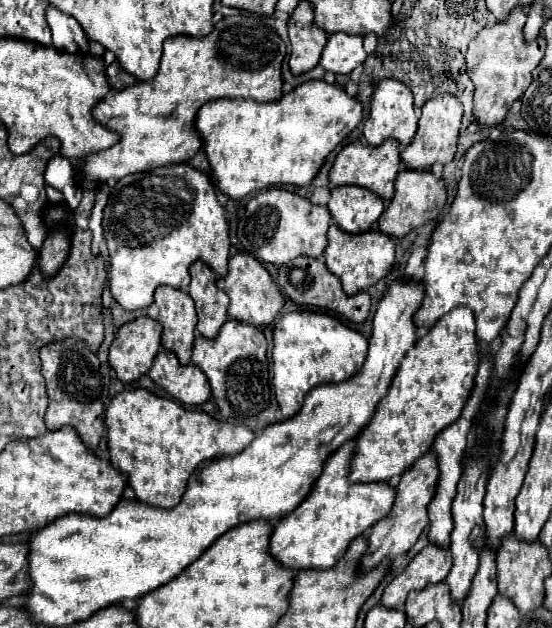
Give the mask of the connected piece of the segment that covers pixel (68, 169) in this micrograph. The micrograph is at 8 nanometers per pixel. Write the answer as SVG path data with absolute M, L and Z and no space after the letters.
M56 155L48 161L48 167L46 167L46 175L44 175L46 183L56 187L58 191L64 193L66 197L66 204L70 208L70 211L74 213L82 199L82 191L76 187L76 181L74 181L74 171L72 171L72 165L68 159L64 159L62 155Z

